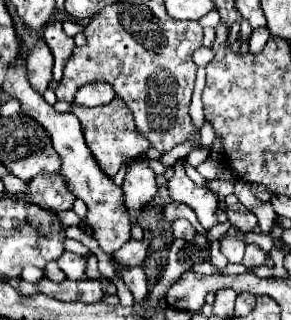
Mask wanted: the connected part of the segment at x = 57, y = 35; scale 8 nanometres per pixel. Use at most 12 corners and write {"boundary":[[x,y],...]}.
{"boundary":[[50,20],[42,36],[54,56],[54,80],[74,50],[60,20]]}

